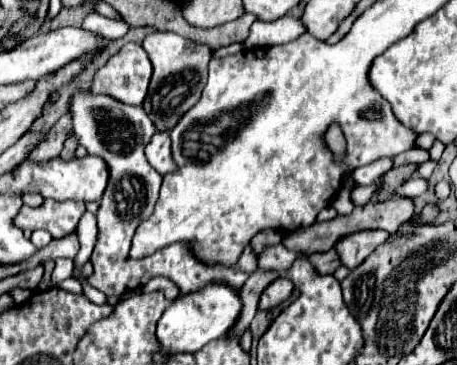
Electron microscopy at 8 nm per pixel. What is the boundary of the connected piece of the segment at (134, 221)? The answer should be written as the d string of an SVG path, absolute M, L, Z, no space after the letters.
M77 89L69 99L67 111L71 113L73 133L77 135L79 145L83 145L89 151L89 155L103 157L111 169L109 185L105 189L105 197L101 199L101 207L97 211L99 235L91 255L93 275L87 277L87 283L103 291L107 297L119 297L125 289L127 291L139 289L157 275L171 279L181 293L199 291L215 281L225 281L229 289L239 291L249 275L237 271L237 267L221 269L221 265L215 265L213 269L209 269L207 265L201 265L201 261L197 261L193 253L185 249L185 245L169 245L141 261L131 261L127 257L133 233L153 213L153 205L159 197L159 187L163 181L163 175L159 175L149 165L143 153L145 145L155 133L155 125L151 123L145 109L121 103L105 93L97 95L91 89Z

